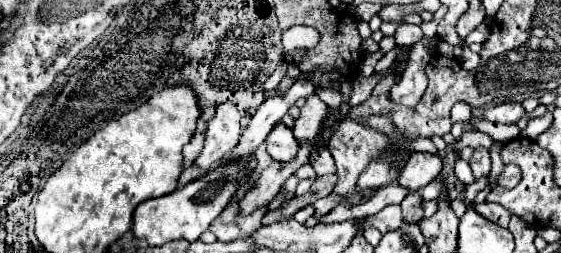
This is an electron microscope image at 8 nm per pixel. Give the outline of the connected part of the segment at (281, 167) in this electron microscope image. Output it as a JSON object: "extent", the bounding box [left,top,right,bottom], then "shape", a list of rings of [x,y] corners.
{"extent":[239,143,309,215],"shape":[[[301,143],[301,149],[299,149],[299,153],[297,153],[297,157],[293,161],[289,161],[289,163],[273,161],[259,175],[253,191],[249,191],[249,195],[245,195],[245,199],[241,199],[239,215],[251,215],[255,209],[267,205],[279,193],[279,189],[287,181],[287,177],[293,175],[307,161],[309,161],[309,147],[307,147],[307,143]]]}

